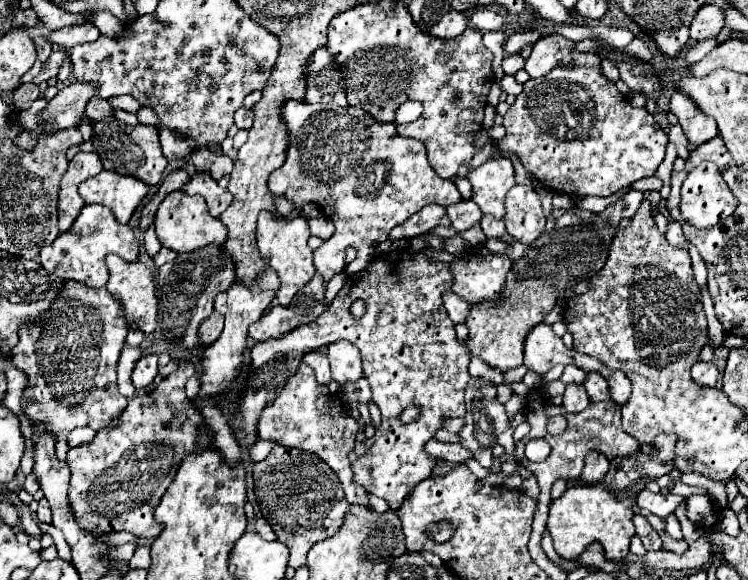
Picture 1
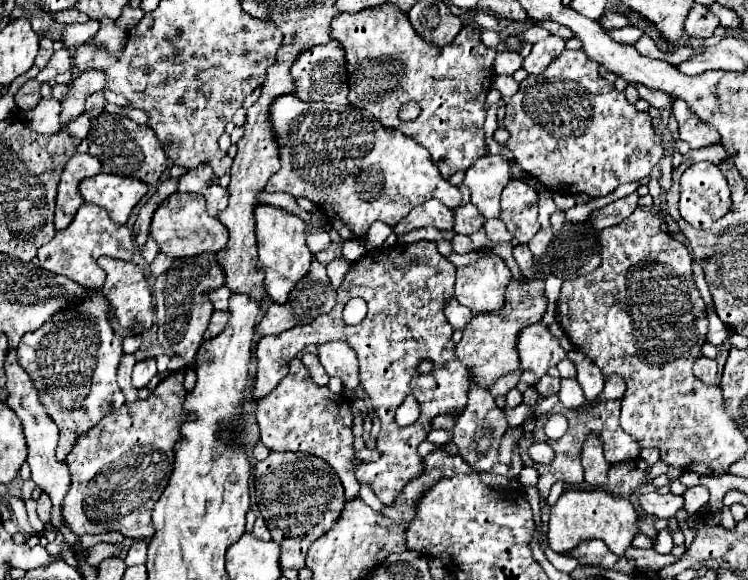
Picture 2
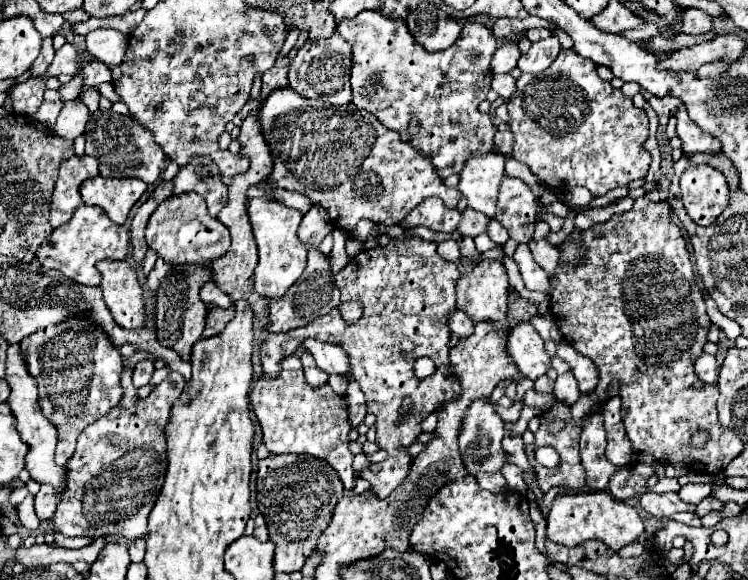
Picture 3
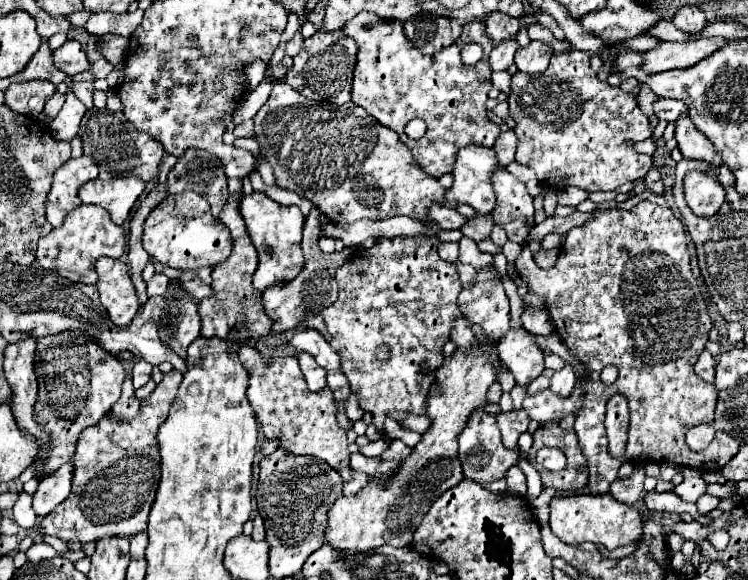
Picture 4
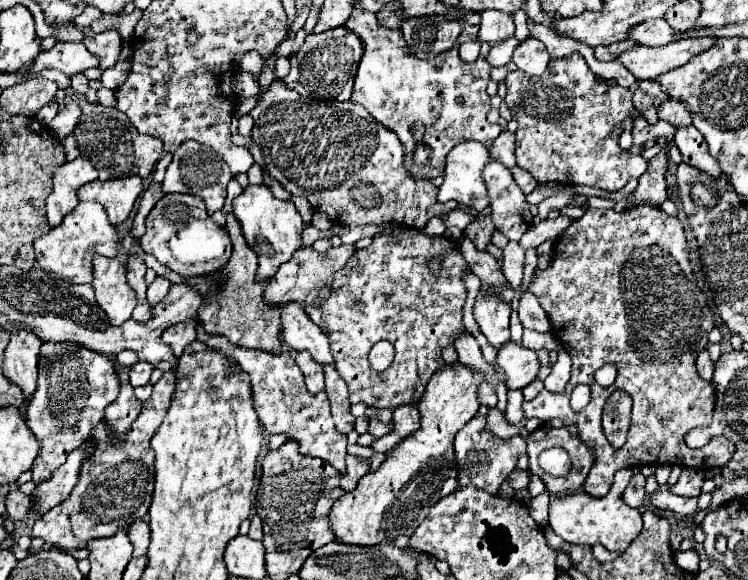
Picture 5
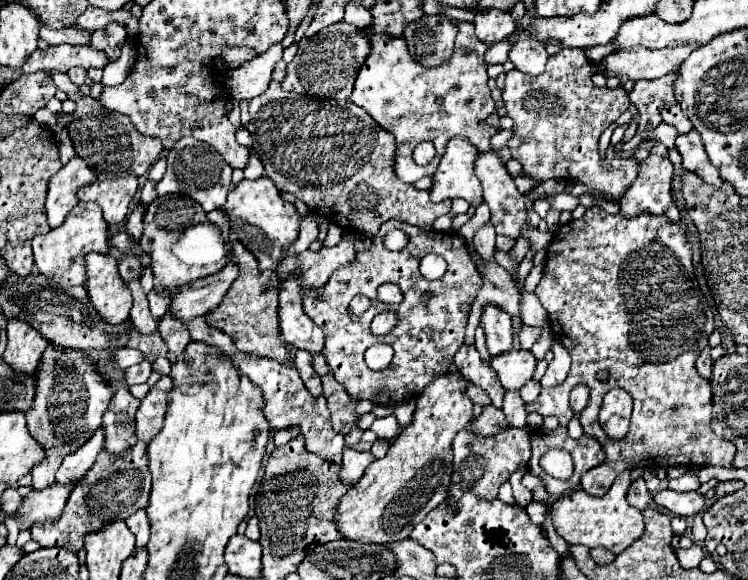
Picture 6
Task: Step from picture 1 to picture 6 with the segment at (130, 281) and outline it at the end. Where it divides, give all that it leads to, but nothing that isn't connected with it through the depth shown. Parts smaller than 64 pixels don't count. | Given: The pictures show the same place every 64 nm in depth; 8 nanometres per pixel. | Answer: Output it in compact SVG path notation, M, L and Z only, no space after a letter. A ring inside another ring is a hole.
M88 254L84 258L84 264L86 264L86 290L96 312L108 324L122 324L130 314L132 294L128 288L124 288L124 284L120 284L120 276L116 272L116 258L112 258L110 254Z

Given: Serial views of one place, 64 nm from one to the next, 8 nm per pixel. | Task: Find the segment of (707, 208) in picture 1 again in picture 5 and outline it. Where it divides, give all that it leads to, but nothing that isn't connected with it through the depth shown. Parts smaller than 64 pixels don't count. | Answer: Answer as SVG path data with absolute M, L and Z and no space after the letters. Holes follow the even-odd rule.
M694 184L692 188L692 196L698 204L704 204L704 206L714 206L716 204L716 198L714 198L714 192L704 188L702 184Z

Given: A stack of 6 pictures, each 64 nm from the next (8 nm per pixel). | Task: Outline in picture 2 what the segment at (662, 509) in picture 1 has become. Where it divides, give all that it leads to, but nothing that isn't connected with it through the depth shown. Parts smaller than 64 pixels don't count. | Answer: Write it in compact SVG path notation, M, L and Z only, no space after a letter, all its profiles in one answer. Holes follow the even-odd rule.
M650 492L650 494L642 494L640 496L640 508L654 518L674 518L678 510L684 508L684 500L682 496L676 496L672 492L668 494L658 494L658 492Z

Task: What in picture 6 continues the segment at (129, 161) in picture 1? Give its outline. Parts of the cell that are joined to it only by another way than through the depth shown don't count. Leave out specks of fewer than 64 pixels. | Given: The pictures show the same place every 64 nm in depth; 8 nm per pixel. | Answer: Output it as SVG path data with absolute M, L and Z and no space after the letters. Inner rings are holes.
M53 71L50 72L50 76L57 89L66 92L68 98L76 102L76 110L72 114L74 120L68 124L68 134L74 144L76 156L86 160L86 164L98 174L98 180L118 178L124 174L142 176L160 158L160 154L162 154L160 140L136 132L136 128L132 126L128 116L104 108L98 100L94 100L90 96L82 96L78 92L78 88L70 82L66 73Z

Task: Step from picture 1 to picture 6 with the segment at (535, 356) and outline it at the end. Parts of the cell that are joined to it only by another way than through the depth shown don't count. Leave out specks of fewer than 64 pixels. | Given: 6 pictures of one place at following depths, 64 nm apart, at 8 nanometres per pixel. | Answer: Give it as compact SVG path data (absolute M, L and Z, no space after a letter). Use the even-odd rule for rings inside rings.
M528 350L504 352L504 356L494 356L490 368L496 372L504 390L520 390L534 374L536 358Z

